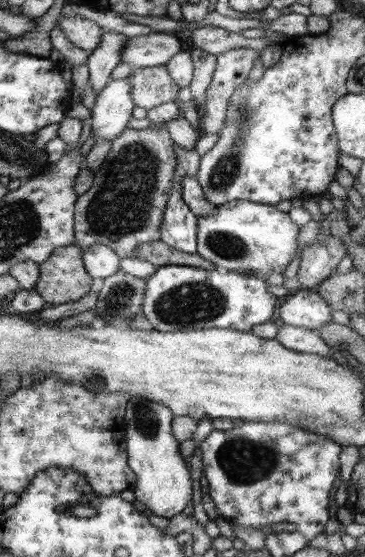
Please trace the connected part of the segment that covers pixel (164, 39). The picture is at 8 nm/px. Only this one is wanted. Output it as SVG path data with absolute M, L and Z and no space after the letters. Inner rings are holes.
M153 32L146 35L131 37L121 51L122 62L129 63L132 69L139 67L165 66L171 59L181 51L181 41L176 33Z

